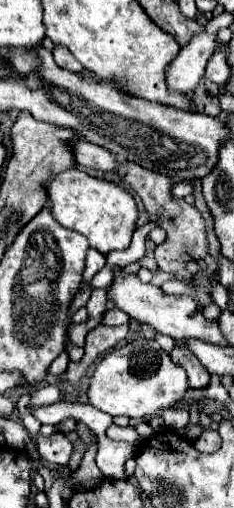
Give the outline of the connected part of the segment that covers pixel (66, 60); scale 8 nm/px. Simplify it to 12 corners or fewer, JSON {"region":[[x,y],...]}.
{"region":[[55,45],[53,55],[59,67],[83,71],[83,65],[67,51],[67,47]]}

